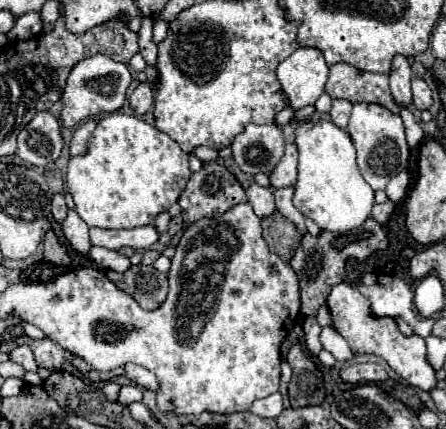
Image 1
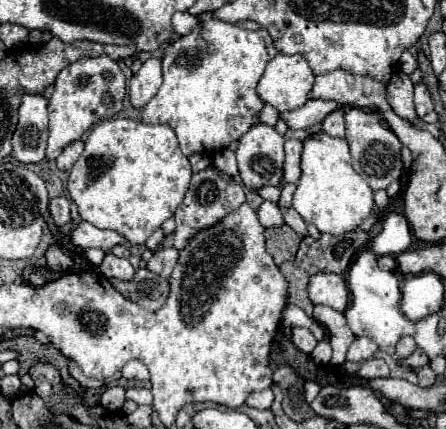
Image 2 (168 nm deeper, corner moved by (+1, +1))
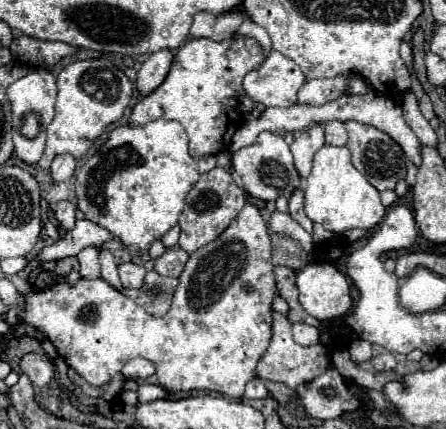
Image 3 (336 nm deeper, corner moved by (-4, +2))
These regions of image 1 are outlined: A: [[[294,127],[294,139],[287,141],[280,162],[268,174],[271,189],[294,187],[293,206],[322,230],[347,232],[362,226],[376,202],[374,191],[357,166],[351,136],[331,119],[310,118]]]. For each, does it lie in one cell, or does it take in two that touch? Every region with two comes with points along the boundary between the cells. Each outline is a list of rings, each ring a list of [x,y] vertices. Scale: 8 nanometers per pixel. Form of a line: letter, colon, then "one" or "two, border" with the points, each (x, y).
A: two, border (292, 141), (297, 150), (297, 179), (294, 186)

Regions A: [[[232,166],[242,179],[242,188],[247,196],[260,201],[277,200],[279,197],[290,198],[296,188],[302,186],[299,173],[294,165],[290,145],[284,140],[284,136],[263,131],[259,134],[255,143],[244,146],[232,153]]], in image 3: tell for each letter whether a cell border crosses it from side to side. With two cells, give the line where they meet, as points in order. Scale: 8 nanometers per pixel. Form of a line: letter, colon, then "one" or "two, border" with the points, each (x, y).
A: one

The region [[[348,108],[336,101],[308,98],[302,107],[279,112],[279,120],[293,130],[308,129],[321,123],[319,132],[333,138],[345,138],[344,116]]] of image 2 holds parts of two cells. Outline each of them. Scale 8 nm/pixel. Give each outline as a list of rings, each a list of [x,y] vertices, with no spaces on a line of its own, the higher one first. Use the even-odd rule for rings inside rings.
[[[308,98],[302,107],[279,112],[279,120],[286,122],[288,129],[308,129],[324,121],[332,111],[347,111],[348,108],[345,104],[336,101]]]
[[[332,111],[332,114],[324,118],[321,122],[319,132],[330,135],[333,138],[345,138],[345,111]]]

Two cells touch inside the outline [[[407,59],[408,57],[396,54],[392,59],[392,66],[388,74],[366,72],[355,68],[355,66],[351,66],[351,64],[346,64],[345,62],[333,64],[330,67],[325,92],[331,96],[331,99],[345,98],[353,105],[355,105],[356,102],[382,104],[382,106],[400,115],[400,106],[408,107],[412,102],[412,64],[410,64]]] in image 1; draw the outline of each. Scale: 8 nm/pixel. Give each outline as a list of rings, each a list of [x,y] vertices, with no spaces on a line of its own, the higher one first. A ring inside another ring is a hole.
[[[396,54],[392,59],[392,66],[388,72],[390,79],[390,92],[395,100],[395,103],[406,107],[408,107],[412,102],[412,64],[410,64],[407,59],[408,57]]]
[[[338,62],[330,67],[325,92],[331,99],[345,98],[353,105],[356,102],[382,104],[400,115],[400,105],[395,103],[390,92],[388,74],[366,72],[351,64]]]

